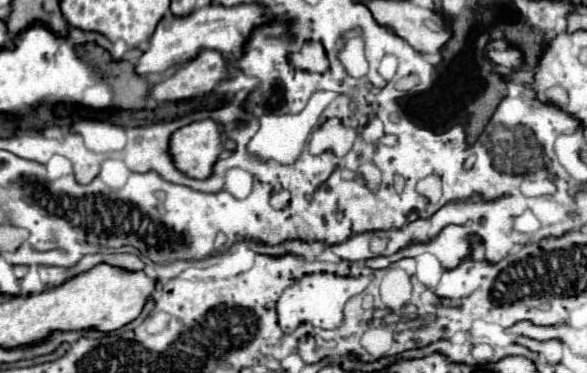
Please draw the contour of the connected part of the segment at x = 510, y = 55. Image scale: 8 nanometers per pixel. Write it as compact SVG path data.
M492 40L486 48L488 58L504 68L518 68L522 66L522 52L514 46L510 46L506 40Z

